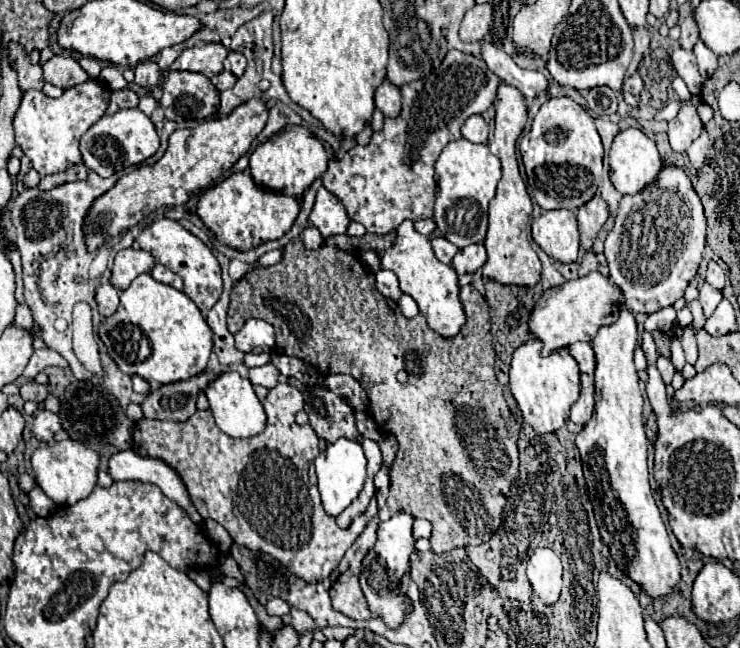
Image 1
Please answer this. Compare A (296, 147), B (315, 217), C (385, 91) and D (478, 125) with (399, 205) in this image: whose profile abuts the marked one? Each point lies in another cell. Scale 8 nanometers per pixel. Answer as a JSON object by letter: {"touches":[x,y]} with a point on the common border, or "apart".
{"A":{"touches":[327,167]},"B":{"touches":[340,201]},"C":{"touches":[401,105]},"D":{"touches":[466,120]}}

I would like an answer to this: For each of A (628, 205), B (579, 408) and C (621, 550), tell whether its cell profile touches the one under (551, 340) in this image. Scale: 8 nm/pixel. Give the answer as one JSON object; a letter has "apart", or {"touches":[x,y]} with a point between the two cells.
{"A":{"touches":[618,287]},"B":"apart","C":{"touches":[598,329]}}

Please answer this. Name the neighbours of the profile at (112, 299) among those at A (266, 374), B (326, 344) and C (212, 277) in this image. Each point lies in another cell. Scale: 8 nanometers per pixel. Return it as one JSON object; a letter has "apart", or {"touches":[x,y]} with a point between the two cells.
{"A":"apart","B":"apart","C":"apart"}

